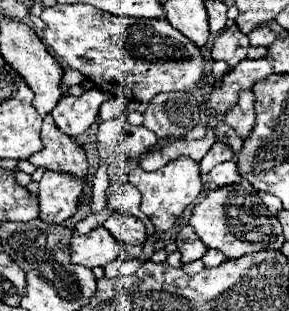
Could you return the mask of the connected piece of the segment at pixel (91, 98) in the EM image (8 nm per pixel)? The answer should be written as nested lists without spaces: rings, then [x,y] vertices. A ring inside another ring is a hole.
[[[98,88],[84,92],[82,96],[62,96],[58,106],[52,110],[52,118],[60,132],[76,138],[84,134],[98,118],[100,104],[110,96]]]

